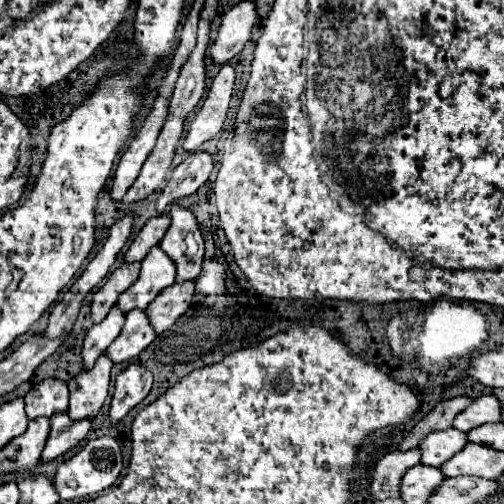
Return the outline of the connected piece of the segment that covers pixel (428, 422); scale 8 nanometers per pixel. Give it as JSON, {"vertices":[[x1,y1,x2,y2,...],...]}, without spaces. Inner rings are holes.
{"vertices":[[454,397,454,399,446,399,442,403,438,403,426,417,422,417,416,427,406,435,406,439,400,443,400,449,414,449,420,445,420,441,434,431,444,431,450,429,454,423,454,417,458,413,462,413,466,407,470,407,472,397]]}

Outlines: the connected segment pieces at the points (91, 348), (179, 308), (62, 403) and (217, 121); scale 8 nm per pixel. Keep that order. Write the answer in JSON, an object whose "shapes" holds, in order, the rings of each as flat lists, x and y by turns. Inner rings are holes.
{"shapes":[[[114,305,110,309,110,313,104,317,104,321,96,323,84,337,84,345,82,345,82,359,84,359,84,369,90,369,94,365,94,361,98,359,98,355,108,349,108,345,120,335,122,327,124,327,126,315,118,309,118,305]],[[194,281,174,283,156,295,156,299,146,309,156,333,166,331,170,325,174,325,174,321,180,315,188,311,194,297,194,285,196,285]],[[48,377,48,379,36,383,36,385,26,393,24,401,26,401,26,415,28,415,28,419,36,419,36,417,42,417,42,415,52,417,54,411,66,413,66,411,68,411,68,385,66,385,66,381,62,381,62,379,52,379,52,377]],[[224,63,218,75,214,77,198,115,190,123,188,135,184,139,186,151,196,151,204,141,212,139,222,129,232,99,232,89,234,89,234,67,230,63]]]}

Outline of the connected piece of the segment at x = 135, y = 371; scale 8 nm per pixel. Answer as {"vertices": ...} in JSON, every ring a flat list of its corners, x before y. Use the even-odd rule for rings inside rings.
{"vertices":[[138,363,128,365,116,377,116,387,110,403,112,423,118,423,132,407,136,407,150,393,150,387,152,387,152,373]]}

